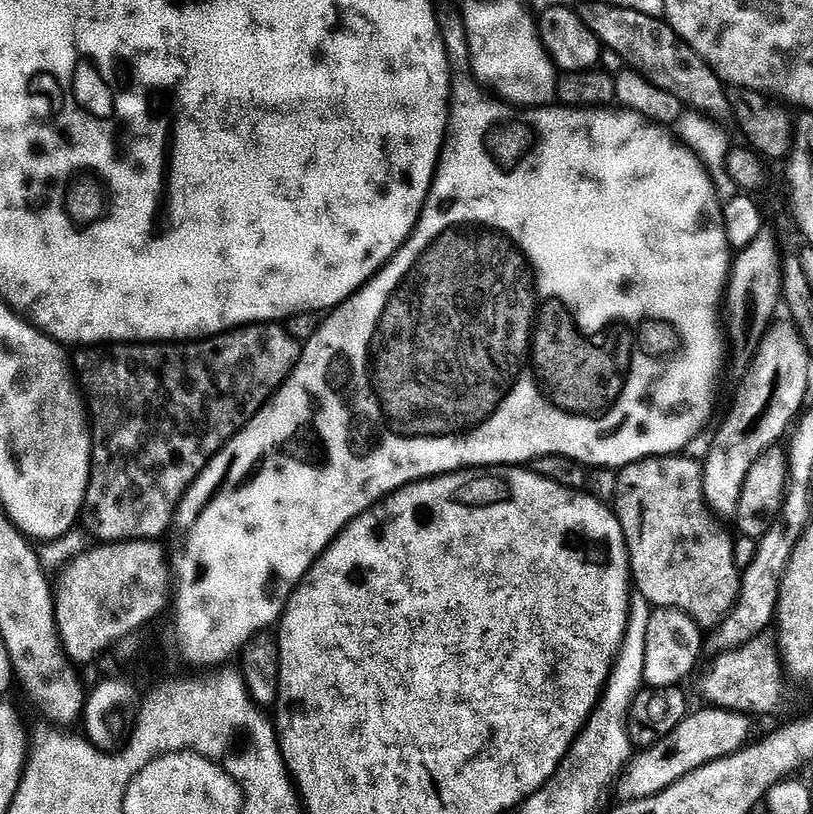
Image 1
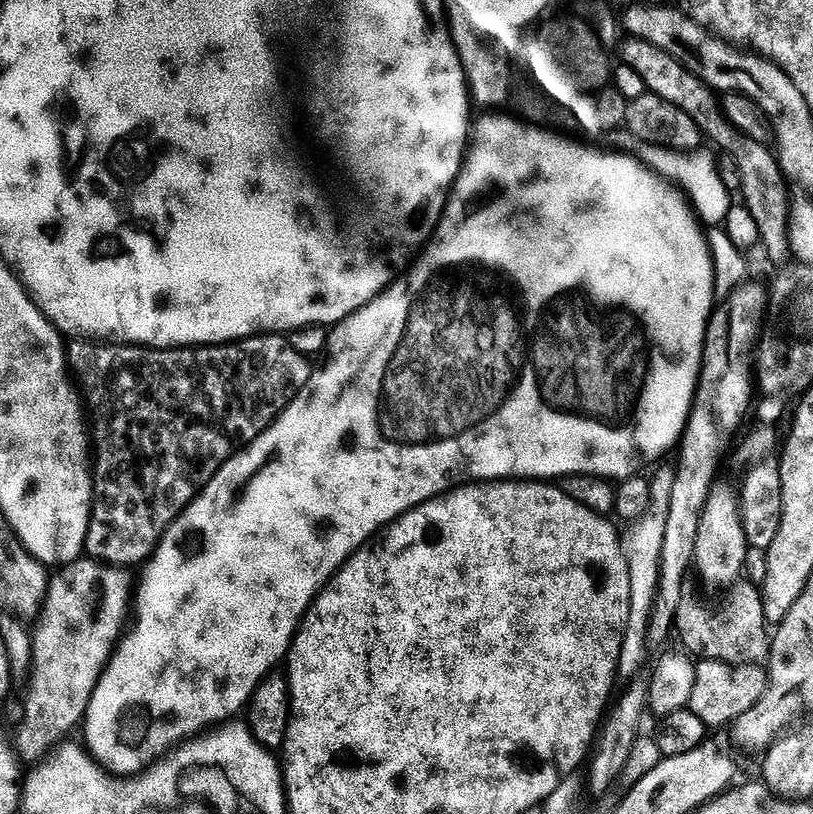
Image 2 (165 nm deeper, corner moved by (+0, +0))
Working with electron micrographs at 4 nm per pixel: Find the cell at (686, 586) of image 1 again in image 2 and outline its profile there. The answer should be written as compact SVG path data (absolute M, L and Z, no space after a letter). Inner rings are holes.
M737 582L727 593L728 601L721 612L694 613L681 610L677 613L675 627L680 628L683 651L689 657L716 660L728 665L759 665L767 661L772 649L770 625L764 613L761 589L751 582Z

